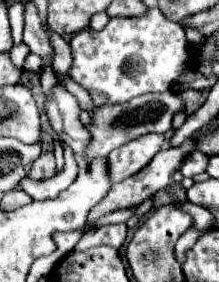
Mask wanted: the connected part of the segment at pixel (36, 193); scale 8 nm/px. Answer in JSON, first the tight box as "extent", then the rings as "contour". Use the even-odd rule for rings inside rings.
{"extent":[20,143,78,201],"contour":[[[62,143],[62,146],[64,149],[65,165],[64,171],[62,171],[60,175],[50,177],[50,179],[46,179],[46,181],[34,181],[34,179],[30,179],[30,177],[24,177],[24,179],[20,181],[20,189],[26,191],[32,199],[40,199],[40,201],[52,199],[52,197],[56,197],[62,189],[66,189],[66,187],[70,187],[70,185],[74,183],[74,179],[76,179],[76,175],[78,175],[78,165],[76,159],[74,159],[72,149],[70,149],[66,143]]]}

